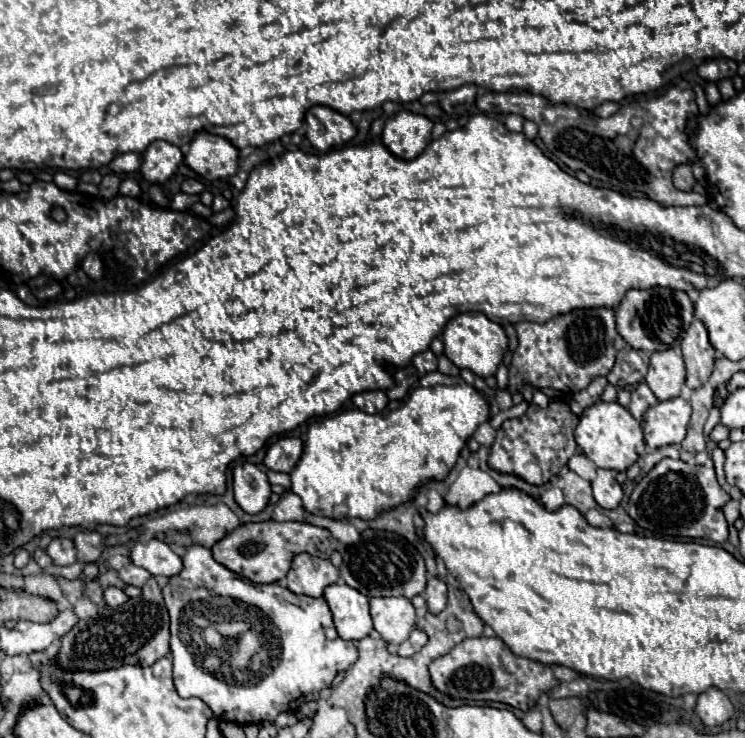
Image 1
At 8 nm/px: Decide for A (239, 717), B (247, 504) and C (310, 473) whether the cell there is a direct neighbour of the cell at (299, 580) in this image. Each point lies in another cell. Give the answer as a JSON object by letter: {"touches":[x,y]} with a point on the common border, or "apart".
{"A":{"touches":[302,594]},"B":"apart","C":"apart"}

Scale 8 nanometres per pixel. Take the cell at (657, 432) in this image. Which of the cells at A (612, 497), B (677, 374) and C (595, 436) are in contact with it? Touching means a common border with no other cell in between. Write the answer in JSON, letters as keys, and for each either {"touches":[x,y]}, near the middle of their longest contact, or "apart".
{"A":"apart","B":{"touches":[669,398]},"C":{"touches":[643,434]}}

